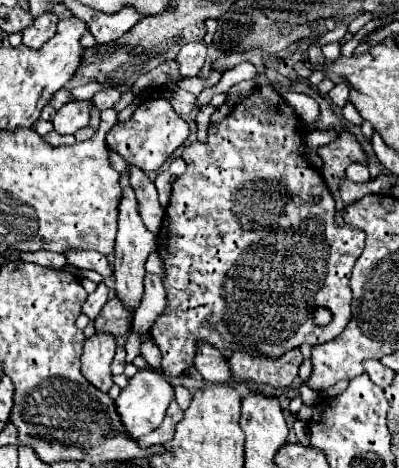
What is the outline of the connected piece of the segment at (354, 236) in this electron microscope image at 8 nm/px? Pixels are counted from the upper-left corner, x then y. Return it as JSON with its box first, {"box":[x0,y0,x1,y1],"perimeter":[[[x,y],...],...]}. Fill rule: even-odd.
{"box":[150,86,364,376],"perimeter":[[[262,86],[256,88],[248,98],[244,98],[240,104],[234,106],[232,114],[228,114],[222,122],[210,124],[208,128],[208,140],[206,142],[194,142],[184,146],[182,158],[186,162],[186,172],[176,178],[172,186],[172,198],[170,198],[170,208],[166,208],[164,222],[160,228],[160,234],[156,236],[156,252],[160,254],[164,262],[164,288],[168,292],[168,308],[166,312],[156,320],[156,324],[150,330],[152,340],[158,344],[162,352],[162,368],[160,372],[164,376],[180,376],[184,370],[188,370],[194,364],[196,348],[200,342],[212,344],[220,352],[246,352],[252,356],[266,356],[266,358],[280,358],[284,352],[292,348],[300,348],[302,344],[324,344],[328,340],[334,340],[350,322],[350,300],[352,292],[348,286],[350,272],[354,268],[354,262],[364,250],[364,230],[356,226],[336,226],[334,216],[336,216],[336,204],[334,198],[330,196],[330,190],[326,188],[322,176],[308,166],[308,162],[298,154],[298,148],[302,144],[302,132],[298,130],[300,121],[294,110],[288,104],[284,104],[282,96],[274,92],[272,86]],[[316,308],[326,308],[332,312],[332,322],[328,326],[318,326],[314,324],[314,310]]]}

